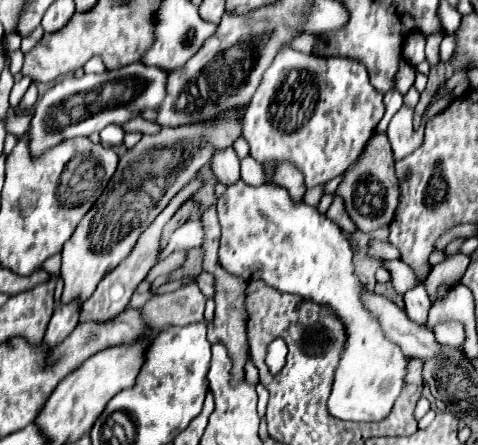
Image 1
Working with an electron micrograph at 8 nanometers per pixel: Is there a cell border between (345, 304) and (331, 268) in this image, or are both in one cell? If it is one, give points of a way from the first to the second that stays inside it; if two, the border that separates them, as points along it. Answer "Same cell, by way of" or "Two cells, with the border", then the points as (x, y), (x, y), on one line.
Same cell, by way of (337, 286)

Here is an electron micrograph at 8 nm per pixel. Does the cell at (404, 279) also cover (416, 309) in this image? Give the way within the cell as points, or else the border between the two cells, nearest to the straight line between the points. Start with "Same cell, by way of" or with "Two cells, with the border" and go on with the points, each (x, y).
Two cells, with the border (403, 295), (406, 292), (408, 292), (409, 289), (412, 289), (417, 285), (425, 285)

